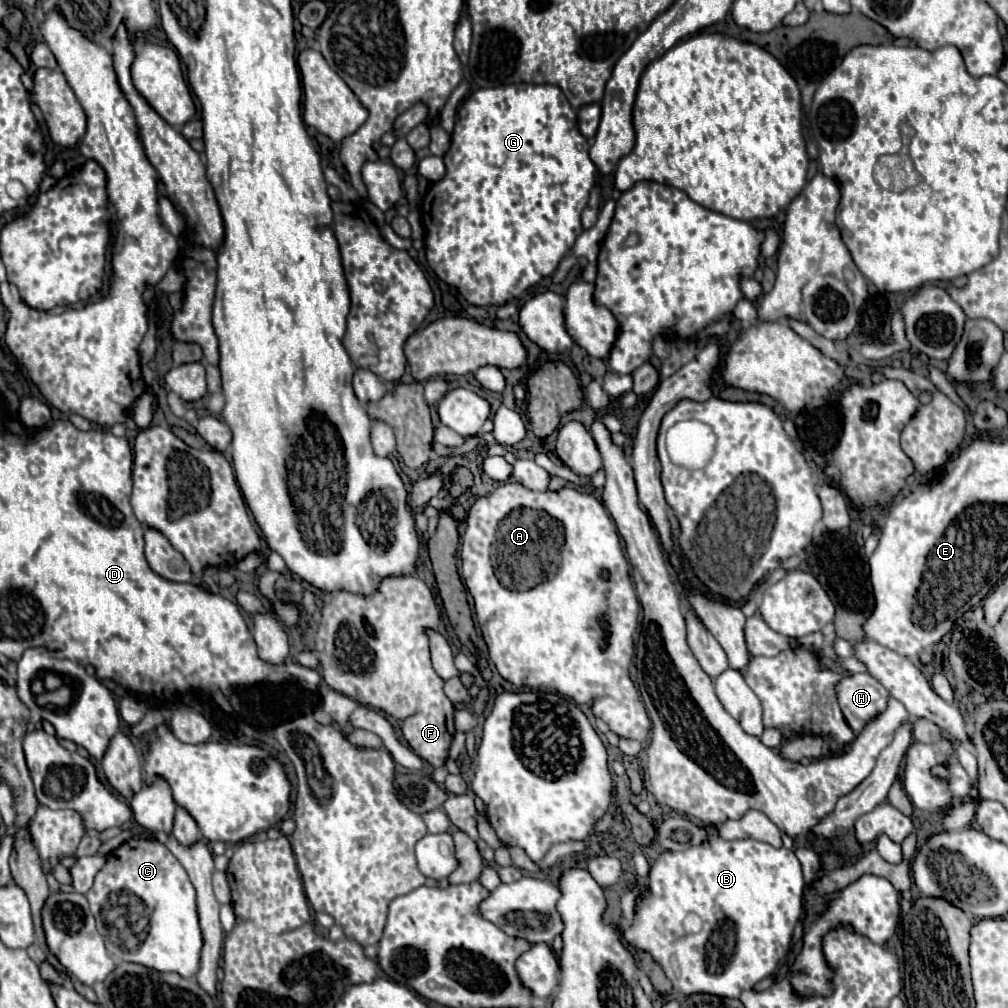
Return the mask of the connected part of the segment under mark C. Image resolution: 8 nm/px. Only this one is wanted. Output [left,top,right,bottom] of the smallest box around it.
[85,837,203,977]

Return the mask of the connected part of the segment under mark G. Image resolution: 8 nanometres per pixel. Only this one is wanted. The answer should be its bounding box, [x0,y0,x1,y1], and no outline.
[419,83,597,307]

